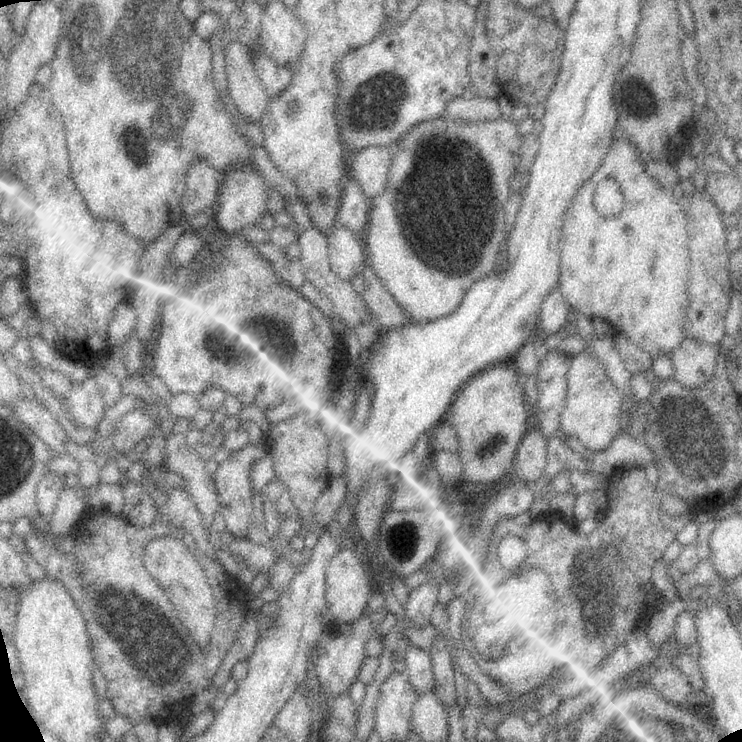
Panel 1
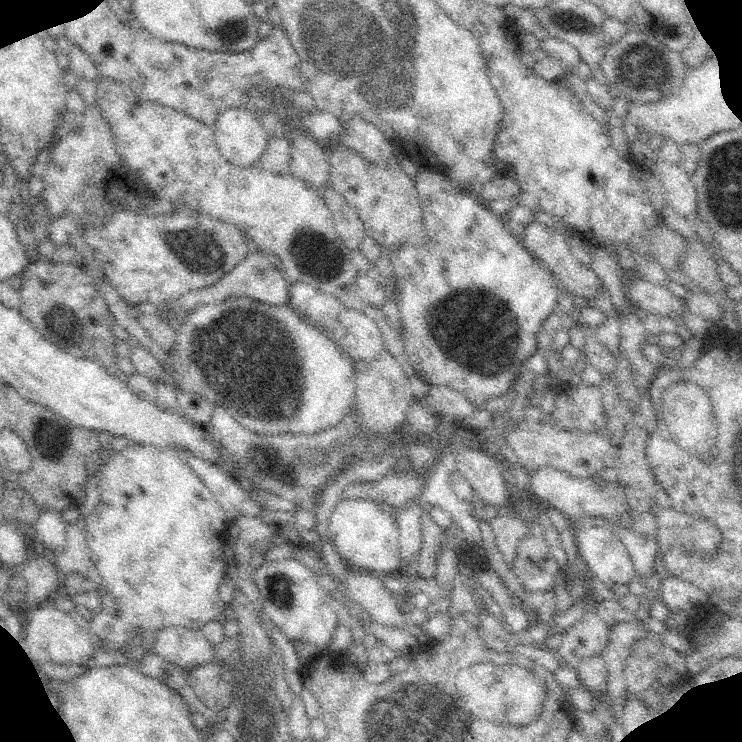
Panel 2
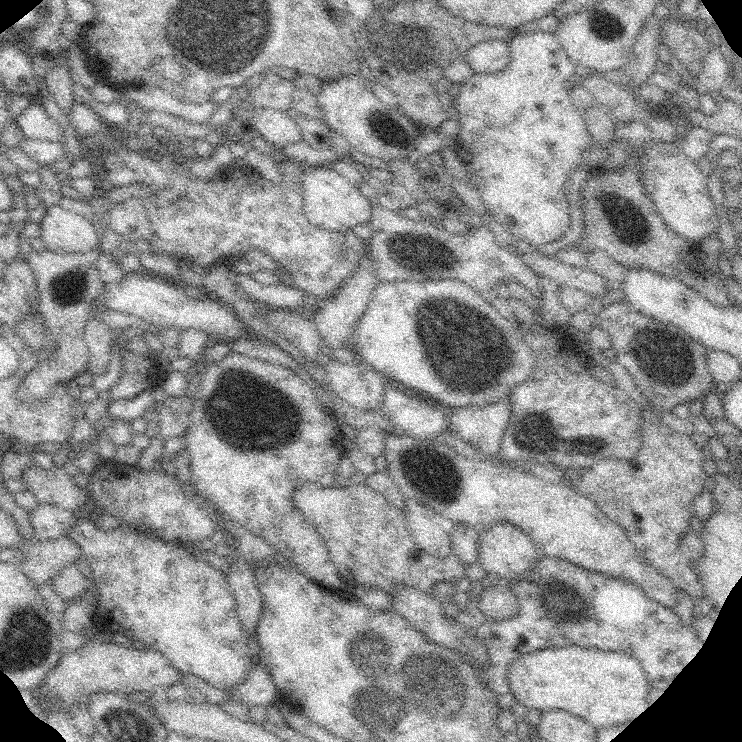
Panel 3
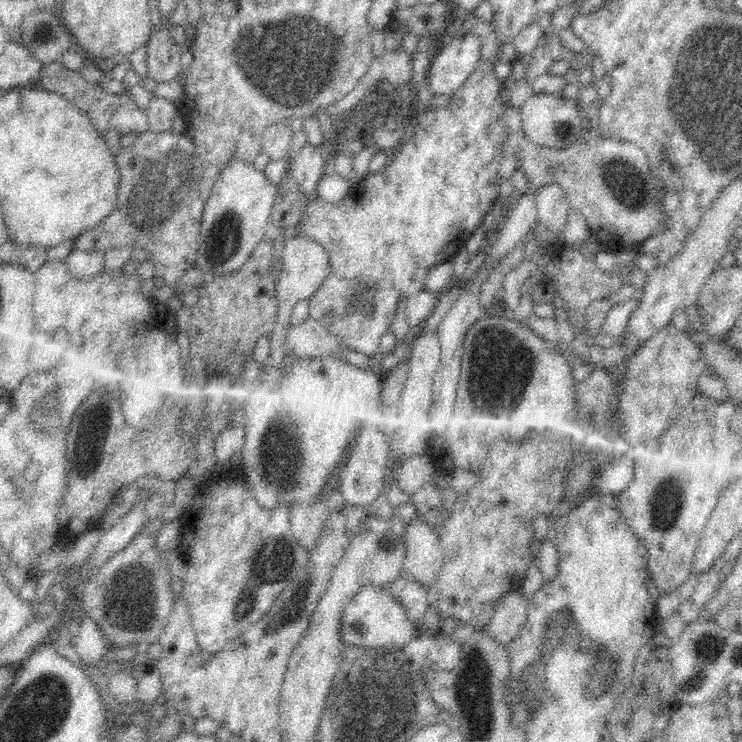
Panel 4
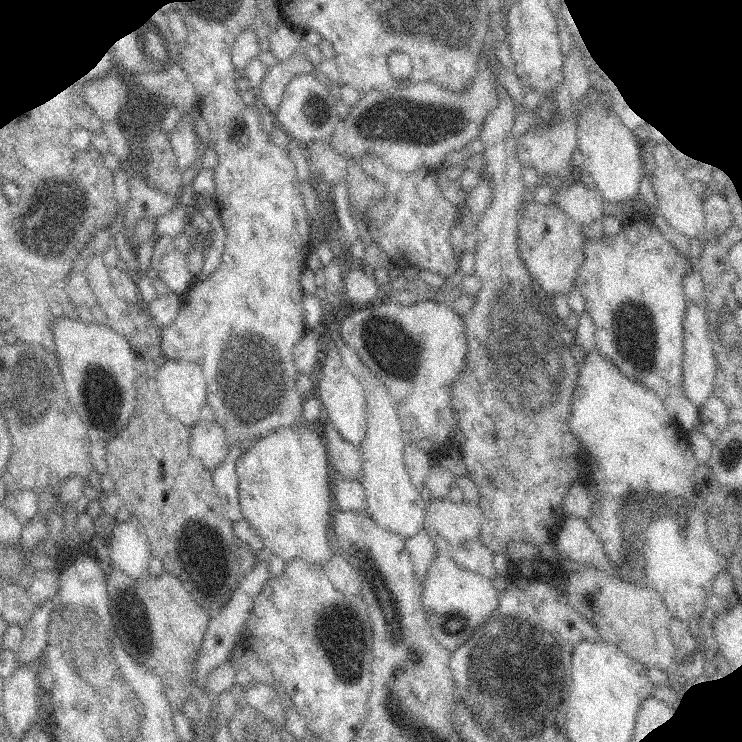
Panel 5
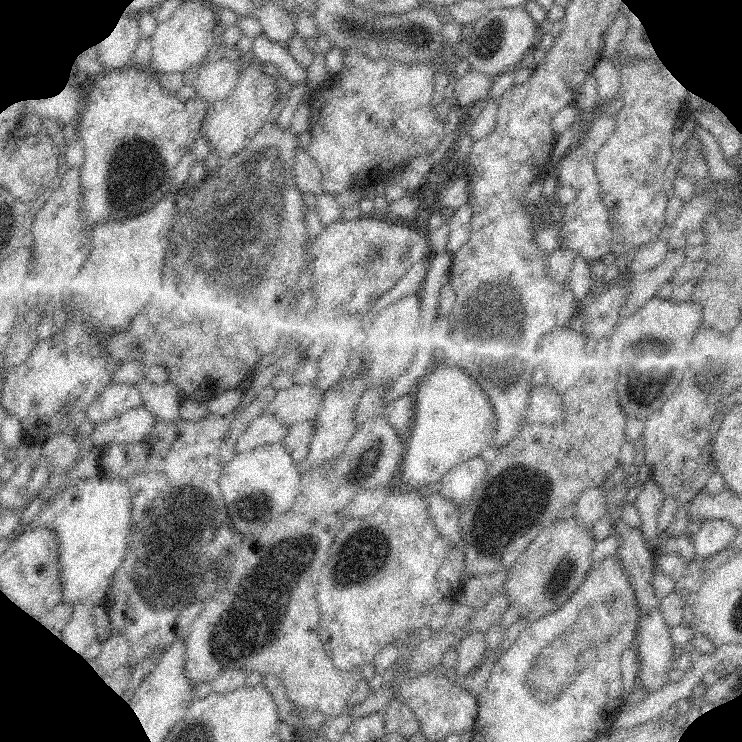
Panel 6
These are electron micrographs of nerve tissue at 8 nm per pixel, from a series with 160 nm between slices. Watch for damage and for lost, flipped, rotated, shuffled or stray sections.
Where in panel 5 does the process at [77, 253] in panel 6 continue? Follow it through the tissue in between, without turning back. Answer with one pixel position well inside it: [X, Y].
[699, 365]

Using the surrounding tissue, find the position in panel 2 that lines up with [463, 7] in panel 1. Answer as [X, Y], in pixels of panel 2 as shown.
[85, 234]

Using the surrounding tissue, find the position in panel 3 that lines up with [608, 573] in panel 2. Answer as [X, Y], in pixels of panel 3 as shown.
[76, 219]

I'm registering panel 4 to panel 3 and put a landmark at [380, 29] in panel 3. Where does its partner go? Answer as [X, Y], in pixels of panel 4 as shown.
[165, 168]

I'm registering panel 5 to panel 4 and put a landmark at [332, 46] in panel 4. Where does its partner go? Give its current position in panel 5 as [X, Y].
[81, 189]

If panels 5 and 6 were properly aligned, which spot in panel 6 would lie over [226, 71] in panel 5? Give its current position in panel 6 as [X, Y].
[582, 33]

